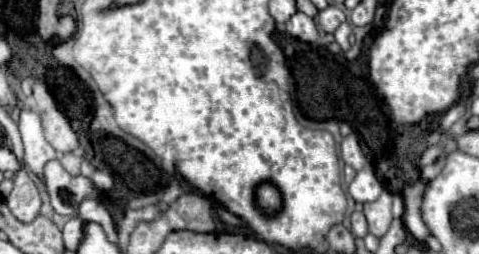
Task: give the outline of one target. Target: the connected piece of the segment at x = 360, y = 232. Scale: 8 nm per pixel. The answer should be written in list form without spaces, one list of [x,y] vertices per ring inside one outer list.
[[[355,211],[355,213],[351,215],[351,233],[353,233],[355,237],[365,237],[365,235],[367,235],[367,219],[365,219],[365,215],[359,213],[359,211]]]

